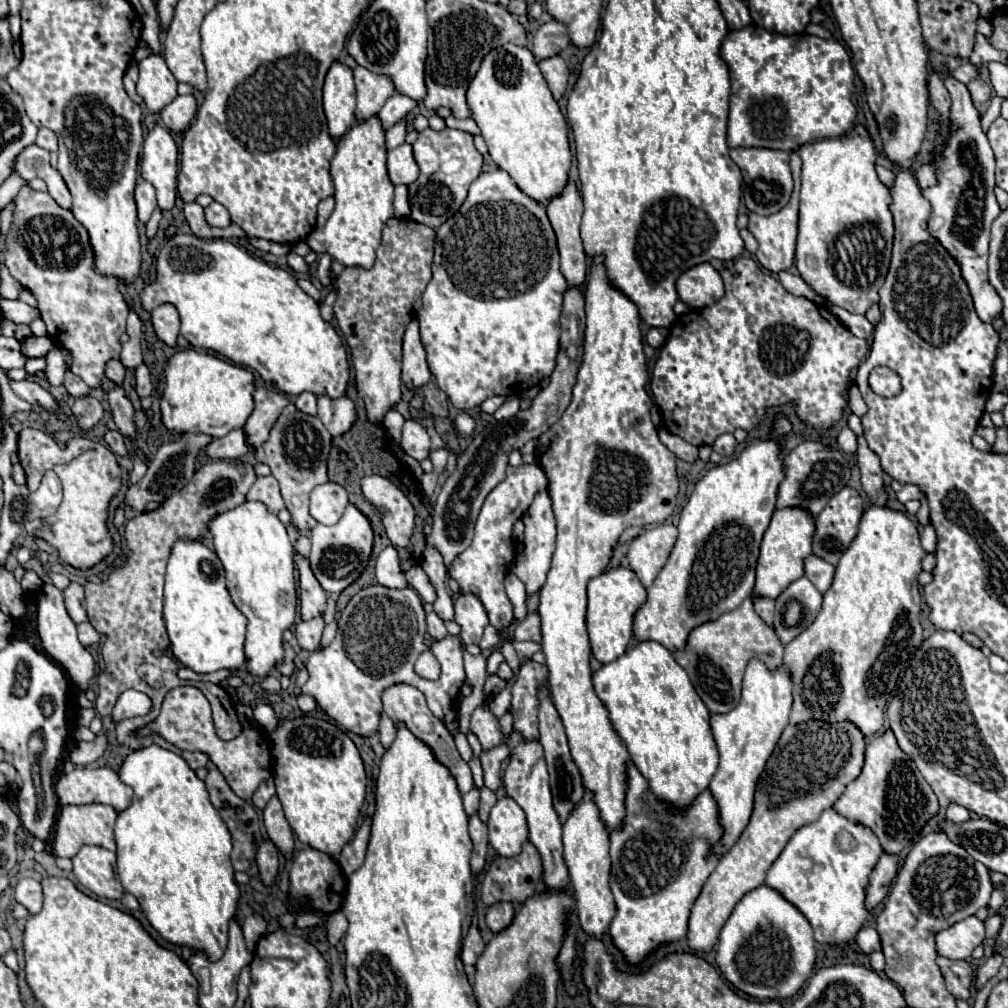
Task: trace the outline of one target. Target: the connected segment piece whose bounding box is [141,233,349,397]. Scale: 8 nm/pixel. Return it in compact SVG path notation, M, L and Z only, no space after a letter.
M193 233L169 237L157 255L155 267L155 281L141 291L141 307L153 311L161 303L175 305L181 317L181 335L195 349L215 351L237 365L251 367L259 371L267 383L275 383L277 389L287 395L299 395L303 391L329 397L345 395L349 361L343 341L333 325L321 319L319 305L297 285L291 273L251 257L244 247L227 239L201 239Z

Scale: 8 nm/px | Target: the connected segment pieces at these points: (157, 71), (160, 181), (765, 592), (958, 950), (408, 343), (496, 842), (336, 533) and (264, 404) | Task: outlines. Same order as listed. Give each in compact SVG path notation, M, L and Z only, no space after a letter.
M157 53L139 61L137 93L145 99L149 111L159 113L177 95L177 79L165 65L165 59Z
M155 125L143 141L141 177L149 181L157 191L157 203L161 211L175 205L177 197L177 145L169 129Z
M785 507L777 509L771 517L771 525L767 527L761 541L761 555L757 561L757 583L755 595L777 599L781 591L803 575L803 559L811 555L811 541L815 533L815 519L807 509L801 507Z
M975 915L951 925L949 929L937 933L937 953L943 955L943 957L949 957L949 959L969 959L973 949L977 945L981 945L985 939L985 925L981 919L977 919Z
M413 319L407 325L407 331L403 335L403 383L409 389L423 387L431 379L431 371L427 367L427 355L425 347L419 335L419 321Z
M499 799L489 815L489 843L501 857L515 857L529 839L523 809L511 799Z
M349 503L343 517L335 525L317 525L311 529L311 569L321 583L321 587L329 593L341 593L349 587L359 575L365 571L367 561L373 551L373 527L369 519Z
M255 389L253 393L255 399L255 411L251 413L251 417L245 423L245 433L247 433L247 443L251 447L259 447L261 443L267 441L271 427L275 425L279 413L283 411L283 407L287 407L291 401L287 395L279 393L279 391L271 391L271 389Z

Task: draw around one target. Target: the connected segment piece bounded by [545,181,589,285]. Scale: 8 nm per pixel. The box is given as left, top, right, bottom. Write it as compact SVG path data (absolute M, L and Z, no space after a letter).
M569 181L565 185L565 189L553 197L549 203L547 203L547 215L549 215L549 221L555 229L555 235L557 235L557 245L559 245L559 253L561 253L561 273L565 275L567 283L569 285L583 285L585 277L587 277L587 267L589 267L589 257L583 249L583 241L581 241L581 215L583 215L583 201L581 201L581 195L575 187L573 181Z

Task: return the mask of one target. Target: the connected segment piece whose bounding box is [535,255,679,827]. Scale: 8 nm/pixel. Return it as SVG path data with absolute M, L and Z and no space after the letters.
M603 255L591 259L589 279L585 283L585 313L585 355L583 365L577 373L577 383L573 387L571 405L567 407L563 417L537 439L535 451L539 467L545 471L549 481L549 495L557 519L557 543L547 581L539 591L539 615L543 629L541 645L549 669L549 687L551 693L555 691L553 703L567 731L573 761L581 771L585 789L593 791L595 795L601 819L607 823L607 827L617 827L625 815L625 771L631 759L625 743L609 721L609 711L595 695L591 683L591 645L585 627L587 581L603 571L611 557L611 547L627 527L663 523L675 511L679 485L675 473L675 455L661 443L657 429L649 417L649 407L653 405L653 401L645 391L649 375L643 353L643 337L639 329L639 311L625 293L611 285Z

